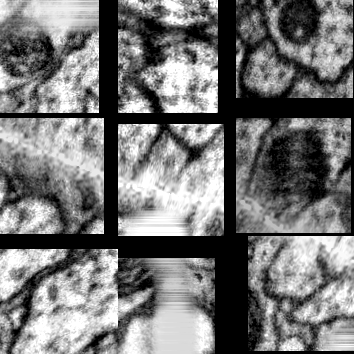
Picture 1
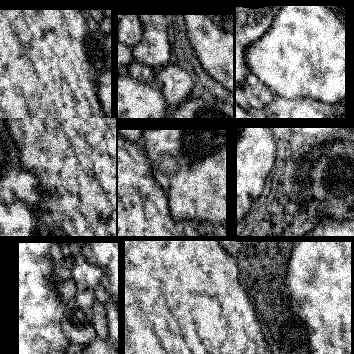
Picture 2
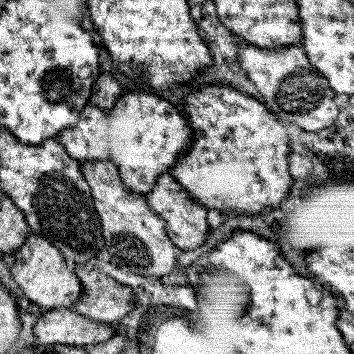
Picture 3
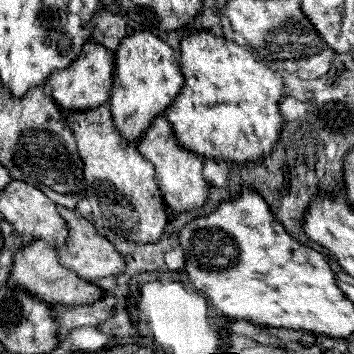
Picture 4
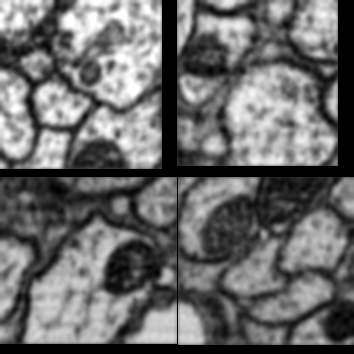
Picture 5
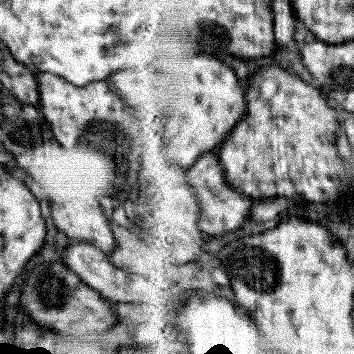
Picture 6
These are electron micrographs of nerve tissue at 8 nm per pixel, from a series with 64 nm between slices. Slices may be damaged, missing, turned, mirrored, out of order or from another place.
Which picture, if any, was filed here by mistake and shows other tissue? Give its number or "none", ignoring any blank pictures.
2

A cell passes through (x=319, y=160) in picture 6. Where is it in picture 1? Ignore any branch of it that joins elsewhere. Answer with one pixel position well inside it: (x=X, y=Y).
(x=87, y=104)

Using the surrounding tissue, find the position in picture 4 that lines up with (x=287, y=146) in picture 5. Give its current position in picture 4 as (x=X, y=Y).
(x=226, y=121)

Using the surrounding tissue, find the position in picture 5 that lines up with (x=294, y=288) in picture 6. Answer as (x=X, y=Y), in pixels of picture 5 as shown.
(x=85, y=291)

